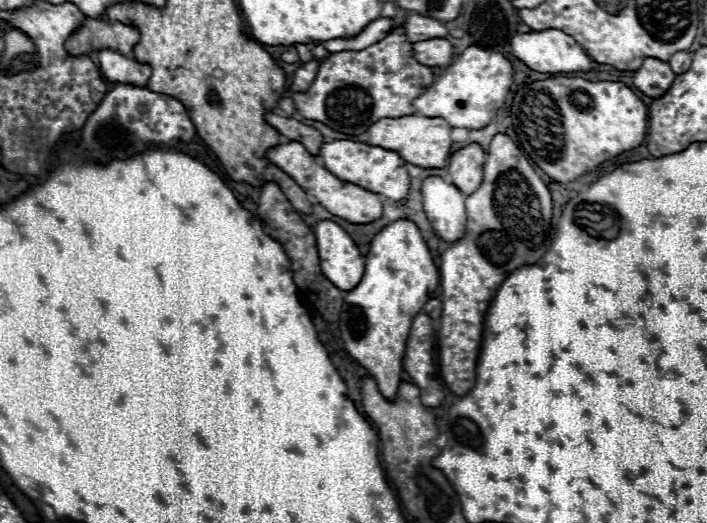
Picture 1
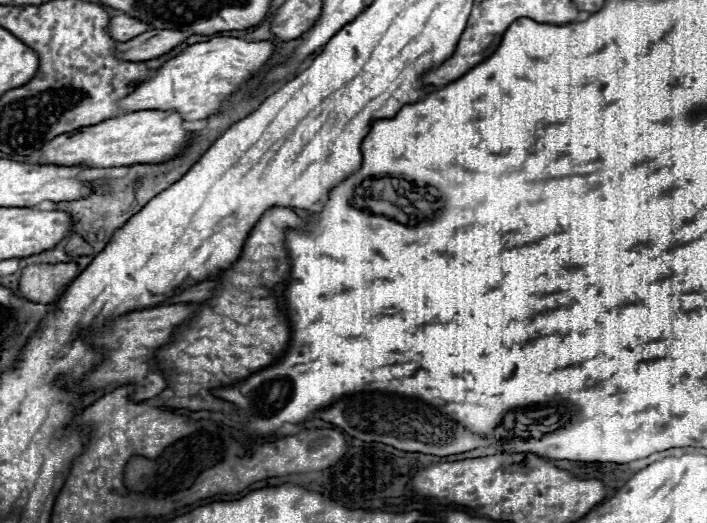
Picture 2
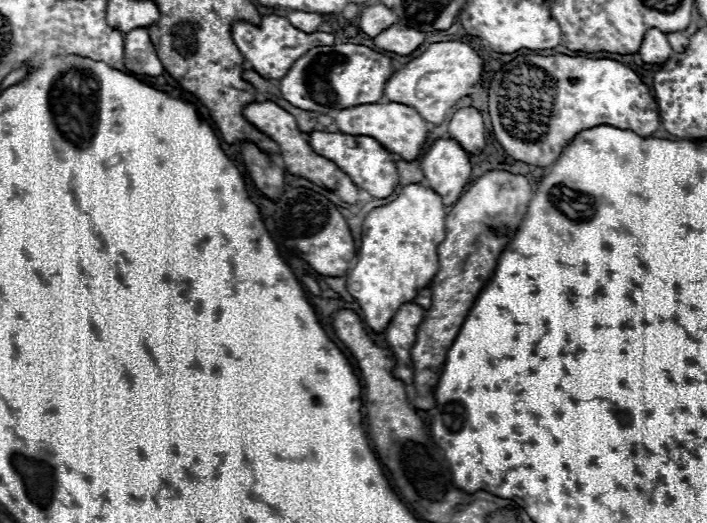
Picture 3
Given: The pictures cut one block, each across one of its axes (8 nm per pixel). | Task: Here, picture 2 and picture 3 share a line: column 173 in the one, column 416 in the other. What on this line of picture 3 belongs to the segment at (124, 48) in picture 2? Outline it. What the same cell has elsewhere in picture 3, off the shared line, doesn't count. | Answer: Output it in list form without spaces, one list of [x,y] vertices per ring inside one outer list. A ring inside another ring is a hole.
[[[394,24],[374,38],[376,46],[396,52],[396,54],[402,54],[402,56],[412,54],[424,40],[426,40],[424,32],[418,32],[418,30],[402,26],[402,24]]]

